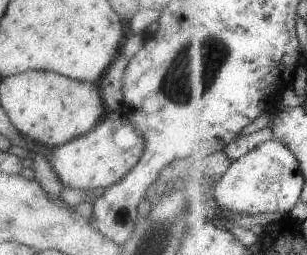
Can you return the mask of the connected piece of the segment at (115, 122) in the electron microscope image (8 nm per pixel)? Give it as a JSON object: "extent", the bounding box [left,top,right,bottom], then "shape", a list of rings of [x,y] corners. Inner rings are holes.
{"extent":[47,111,143,191],"shape":[[[106,111],[96,128],[50,149],[47,161],[63,188],[90,191],[106,188],[122,180],[140,160],[142,153],[143,140],[136,129],[119,112]]]}

